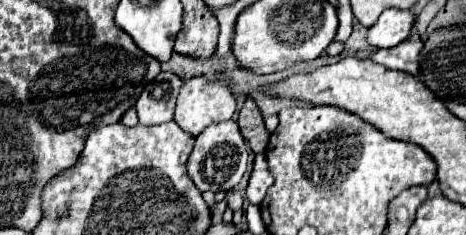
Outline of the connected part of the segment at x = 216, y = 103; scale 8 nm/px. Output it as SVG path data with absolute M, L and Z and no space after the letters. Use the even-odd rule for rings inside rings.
M189 78L183 82L179 98L177 98L177 108L175 108L175 122L179 124L181 130L185 130L191 136L201 134L209 124L215 122L225 122L231 120L237 110L237 102L233 92L229 90L227 82L223 78L209 80L209 78Z

